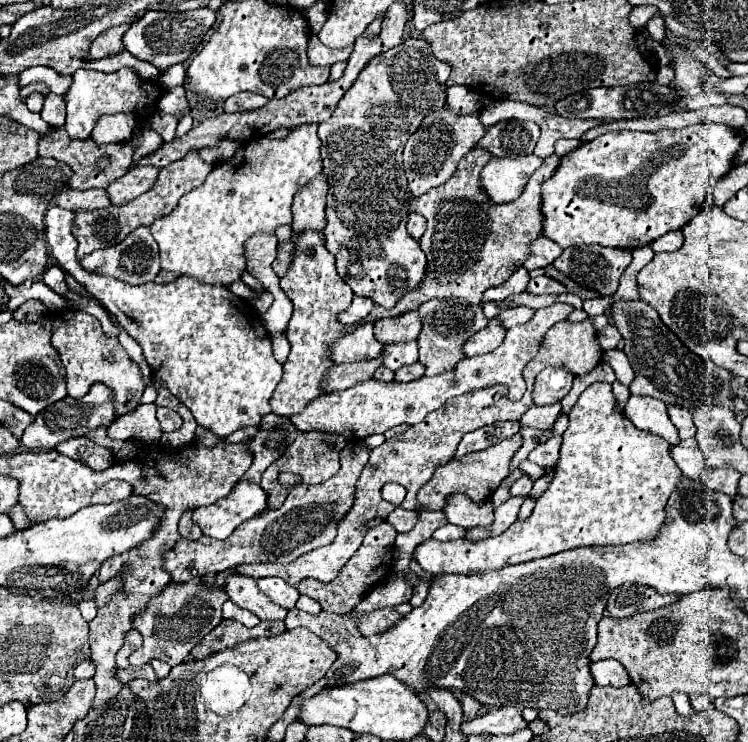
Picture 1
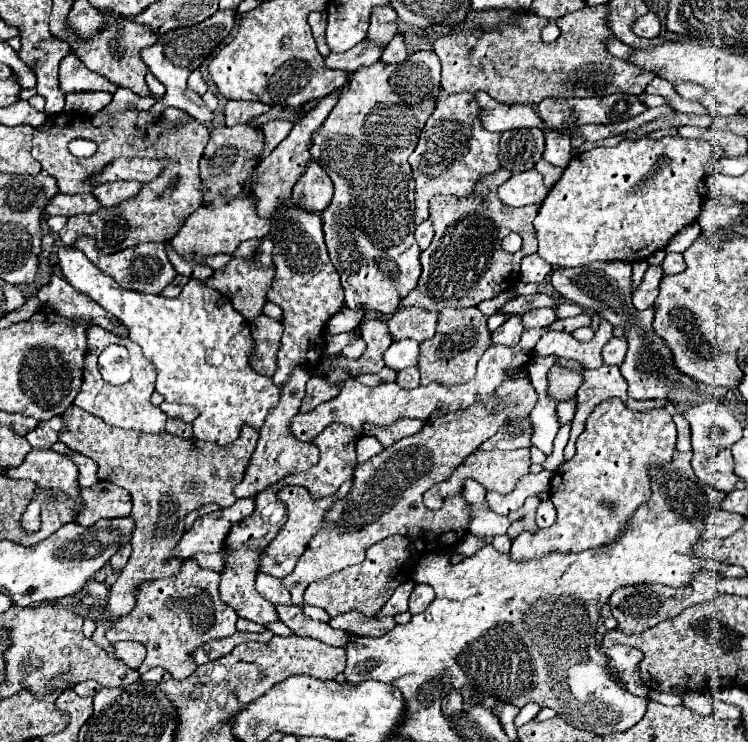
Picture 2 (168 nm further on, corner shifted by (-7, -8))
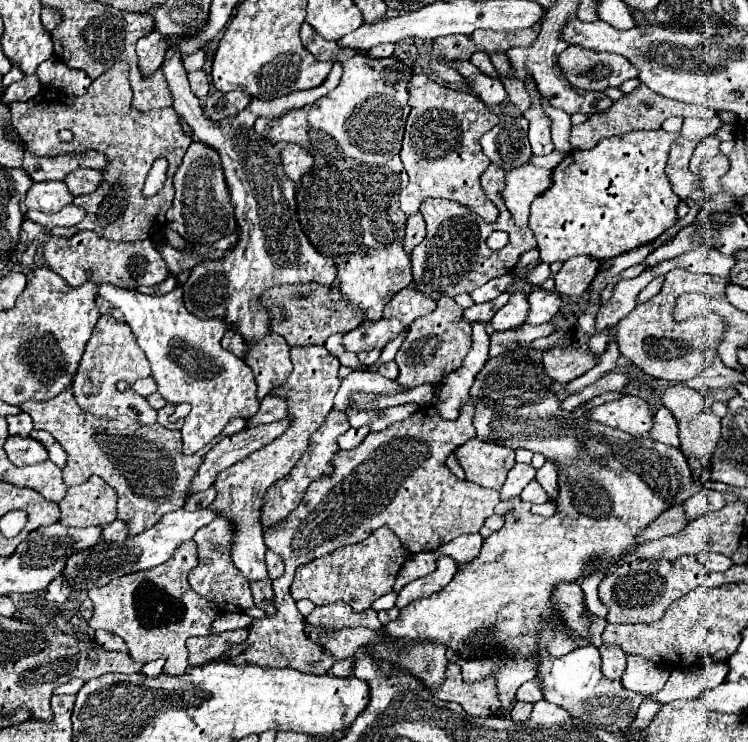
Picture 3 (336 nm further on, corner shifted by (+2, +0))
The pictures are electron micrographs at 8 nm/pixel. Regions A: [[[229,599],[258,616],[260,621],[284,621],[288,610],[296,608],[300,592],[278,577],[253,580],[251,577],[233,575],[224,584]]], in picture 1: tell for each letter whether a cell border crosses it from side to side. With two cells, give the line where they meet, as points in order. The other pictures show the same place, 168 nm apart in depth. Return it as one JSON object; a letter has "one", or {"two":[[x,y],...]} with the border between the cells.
{"A":{"two":[[256,580],[257,587],[265,595],[274,603],[287,610]]}}

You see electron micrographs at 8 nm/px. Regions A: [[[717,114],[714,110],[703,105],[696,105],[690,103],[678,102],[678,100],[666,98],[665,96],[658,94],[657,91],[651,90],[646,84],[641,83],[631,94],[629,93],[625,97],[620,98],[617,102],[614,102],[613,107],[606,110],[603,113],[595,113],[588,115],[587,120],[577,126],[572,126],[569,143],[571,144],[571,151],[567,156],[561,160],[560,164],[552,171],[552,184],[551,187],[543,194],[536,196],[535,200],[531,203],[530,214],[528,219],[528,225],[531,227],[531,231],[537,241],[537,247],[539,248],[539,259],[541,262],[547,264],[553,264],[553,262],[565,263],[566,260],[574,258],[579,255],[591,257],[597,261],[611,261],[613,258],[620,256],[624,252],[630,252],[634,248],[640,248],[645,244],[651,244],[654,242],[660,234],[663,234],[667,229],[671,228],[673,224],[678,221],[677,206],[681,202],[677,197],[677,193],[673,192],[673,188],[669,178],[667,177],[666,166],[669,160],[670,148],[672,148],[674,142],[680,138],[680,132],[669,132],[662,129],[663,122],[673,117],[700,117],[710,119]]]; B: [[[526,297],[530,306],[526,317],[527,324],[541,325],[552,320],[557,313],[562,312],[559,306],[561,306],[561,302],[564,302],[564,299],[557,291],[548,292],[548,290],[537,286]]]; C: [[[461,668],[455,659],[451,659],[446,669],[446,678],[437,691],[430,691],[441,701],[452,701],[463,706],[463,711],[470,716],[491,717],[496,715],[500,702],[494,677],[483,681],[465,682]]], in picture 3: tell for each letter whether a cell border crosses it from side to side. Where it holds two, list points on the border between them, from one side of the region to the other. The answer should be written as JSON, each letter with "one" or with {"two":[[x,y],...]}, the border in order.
{"A":{"two":[[661,129],[631,130],[623,134],[603,137],[589,148],[571,149]]},"B":"one","C":"one"}

